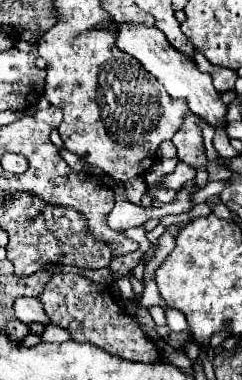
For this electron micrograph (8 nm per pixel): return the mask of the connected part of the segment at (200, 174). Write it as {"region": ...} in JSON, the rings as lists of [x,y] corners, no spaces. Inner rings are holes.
{"region":[[[189,114],[181,126],[181,130],[173,136],[173,144],[177,146],[177,158],[197,170],[195,184],[197,188],[207,186],[207,156],[205,156],[205,146],[201,138],[201,130],[193,130],[193,116]]]}

